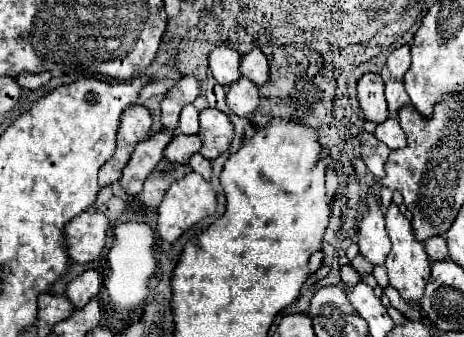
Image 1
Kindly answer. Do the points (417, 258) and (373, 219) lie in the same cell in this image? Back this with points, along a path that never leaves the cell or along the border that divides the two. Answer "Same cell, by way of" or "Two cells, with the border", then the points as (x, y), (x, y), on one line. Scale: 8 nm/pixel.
Two cells, with the border (385, 210), (386, 229), (392, 244), (385, 263)

